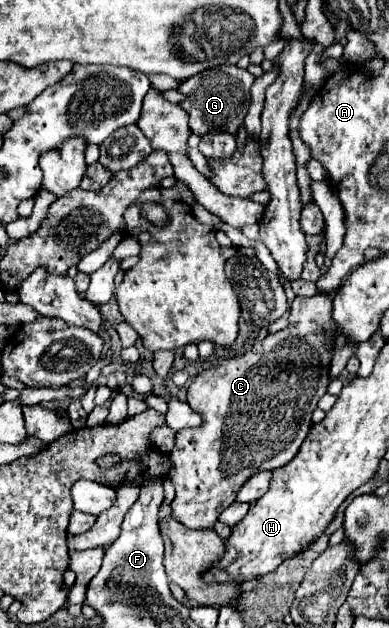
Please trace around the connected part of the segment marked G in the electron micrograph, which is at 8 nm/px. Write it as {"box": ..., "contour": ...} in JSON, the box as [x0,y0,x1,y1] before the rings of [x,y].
{"box":[177,64,255,136],"contour":[[[233,64],[209,68],[207,72],[201,72],[183,80],[177,86],[177,90],[185,94],[185,100],[179,106],[189,114],[191,132],[197,136],[207,136],[211,132],[231,132],[237,136],[251,104],[253,82],[255,82],[255,76],[249,70],[241,70]]]}

